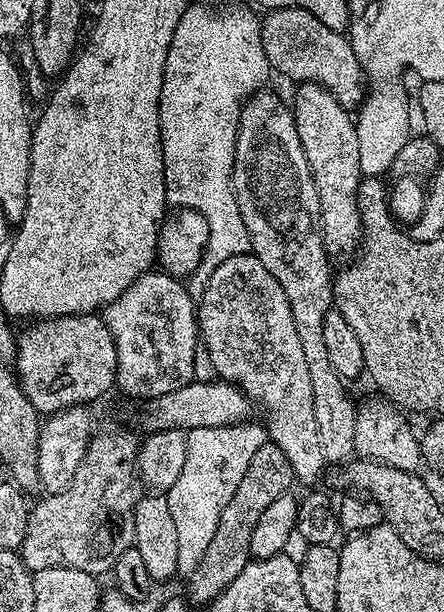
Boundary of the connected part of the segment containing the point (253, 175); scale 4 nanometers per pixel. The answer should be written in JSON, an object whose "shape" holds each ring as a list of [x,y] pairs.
{"shape":[[[269,90],[254,91],[241,107],[233,162],[233,192],[239,205],[239,213],[243,213],[243,225],[247,225],[252,254],[267,267],[271,276],[279,281],[287,295],[288,304],[291,305],[296,332],[299,333],[311,375],[315,422],[323,457],[326,464],[341,465],[354,454],[355,423],[359,411],[355,403],[353,407],[352,397],[345,392],[346,380],[342,379],[339,373],[335,373],[331,357],[327,357],[327,345],[323,342],[323,317],[327,317],[327,313],[334,310],[334,276],[331,271],[329,275],[331,259],[325,250],[324,237],[321,235],[319,192],[312,179],[303,145],[300,144],[299,133],[296,132],[290,104],[286,100],[284,103],[275,92]]]}

